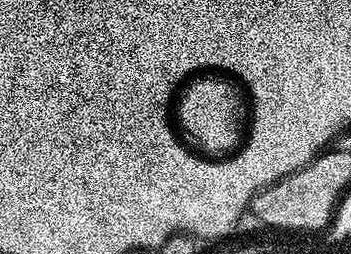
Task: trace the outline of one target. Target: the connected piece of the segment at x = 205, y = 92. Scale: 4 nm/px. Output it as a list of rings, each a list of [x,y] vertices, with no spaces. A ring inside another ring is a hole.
[[[209,68],[193,72],[193,78],[181,78],[176,86],[171,88],[167,100],[168,129],[172,131],[175,144],[183,148],[191,160],[200,159],[206,163],[232,163],[244,154],[249,154],[252,137],[255,133],[253,124],[253,104],[256,102],[254,92],[247,85],[241,74],[223,74],[219,68]]]

